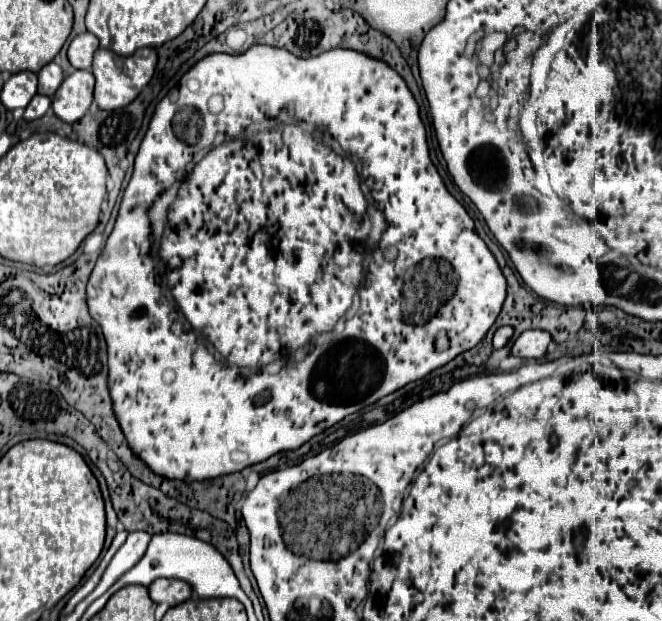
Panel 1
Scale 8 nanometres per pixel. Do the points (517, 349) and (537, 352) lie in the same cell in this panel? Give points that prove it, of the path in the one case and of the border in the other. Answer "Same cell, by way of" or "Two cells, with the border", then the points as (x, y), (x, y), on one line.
Same cell, by way of (525, 350)

